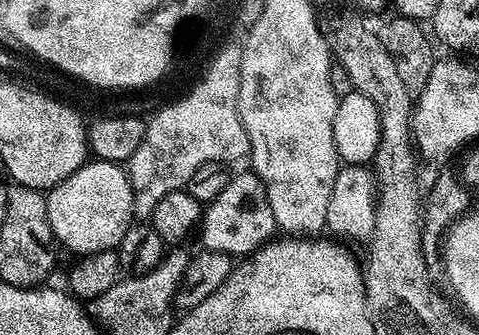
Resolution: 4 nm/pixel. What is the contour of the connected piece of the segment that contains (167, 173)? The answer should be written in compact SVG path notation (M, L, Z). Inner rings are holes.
M225 50L209 61L205 83L195 91L188 88L182 99L157 111L145 125L145 136L127 164L129 184L133 190L133 214L152 216L155 205L167 193L182 190L190 181L191 173L205 163L230 165L249 154L247 133L239 117L239 77L243 59L236 51Z

